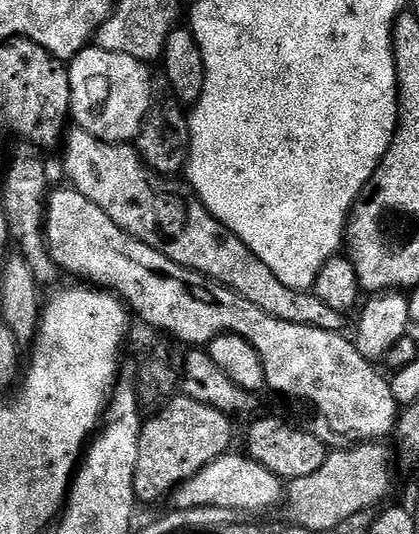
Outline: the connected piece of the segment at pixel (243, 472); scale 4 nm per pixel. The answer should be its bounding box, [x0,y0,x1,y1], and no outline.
[172,452,284,512]

